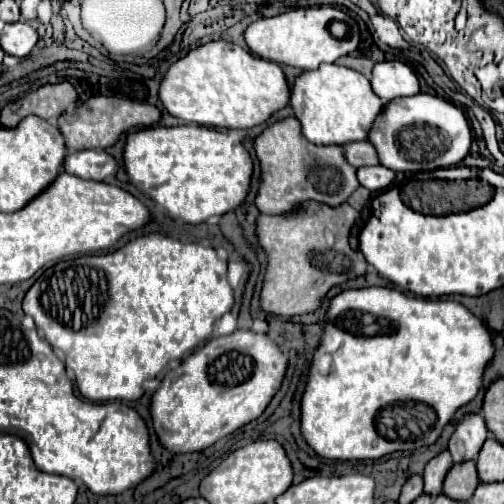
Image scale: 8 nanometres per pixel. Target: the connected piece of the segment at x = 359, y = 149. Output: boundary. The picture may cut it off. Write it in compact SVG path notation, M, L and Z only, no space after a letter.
M357 141L357 143L347 143L345 147L345 155L349 159L349 163L353 167L365 167L365 165L379 165L379 157L377 151L373 147L373 143L369 141Z

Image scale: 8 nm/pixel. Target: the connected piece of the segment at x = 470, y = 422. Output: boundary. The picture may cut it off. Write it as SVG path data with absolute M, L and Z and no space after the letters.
M465 415L453 437L449 439L449 451L453 455L455 463L463 461L475 461L483 443L487 441L487 425L481 415Z

